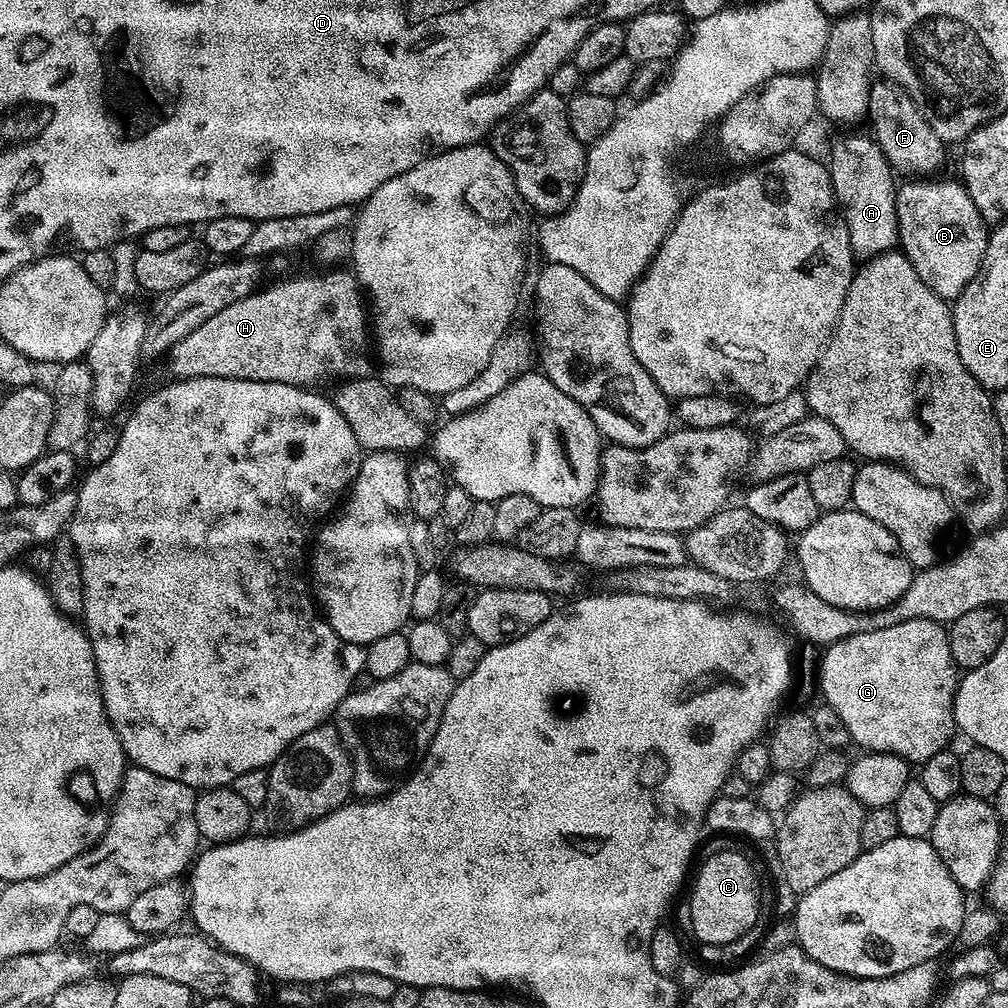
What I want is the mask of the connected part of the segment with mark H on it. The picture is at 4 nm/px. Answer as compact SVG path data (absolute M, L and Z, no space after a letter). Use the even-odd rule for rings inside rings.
M351 271L324 272L321 276L296 276L273 288L264 286L246 298L234 301L226 306L226 310L218 310L214 318L206 318L198 330L186 334L186 338L172 345L166 359L169 370L173 372L171 375L177 380L205 376L320 386L316 384L324 384L327 380L351 382L367 377L372 368L368 340L370 344L370 316L366 311L366 296L360 281Z

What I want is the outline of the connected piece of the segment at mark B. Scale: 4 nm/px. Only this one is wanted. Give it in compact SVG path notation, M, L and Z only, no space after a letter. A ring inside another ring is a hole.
M912 178L896 189L899 247L918 270L922 282L944 300L952 302L978 274L988 245L989 225L978 214L959 179Z

